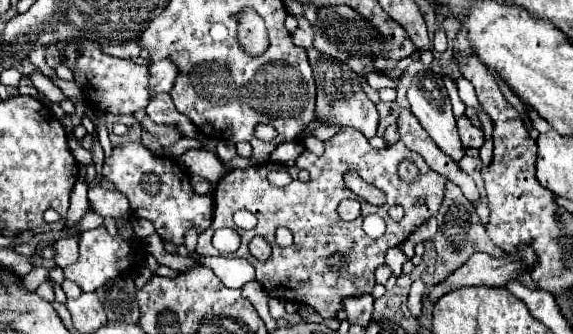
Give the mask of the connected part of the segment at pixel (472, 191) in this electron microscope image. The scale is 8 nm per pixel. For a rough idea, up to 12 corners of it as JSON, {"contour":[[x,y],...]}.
{"contour":[[410,108],[398,114],[400,140],[430,168],[458,184],[470,202],[476,184],[446,156]]}

